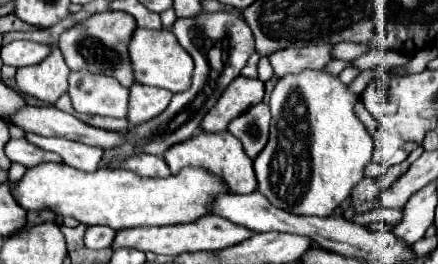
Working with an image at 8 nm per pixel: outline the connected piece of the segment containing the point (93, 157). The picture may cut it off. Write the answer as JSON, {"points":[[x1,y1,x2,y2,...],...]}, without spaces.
{"points":[[29,136,27,140,33,142,39,148,45,148,49,152,59,154,65,164,85,170,85,172,95,172,99,168,99,162,103,158,103,150,97,146,87,146,81,142,73,140,63,140,63,138,43,138,43,136]]}

